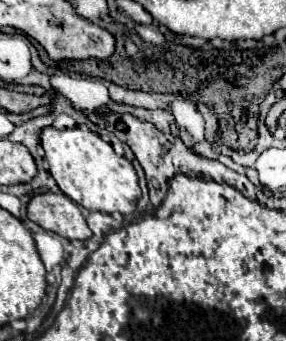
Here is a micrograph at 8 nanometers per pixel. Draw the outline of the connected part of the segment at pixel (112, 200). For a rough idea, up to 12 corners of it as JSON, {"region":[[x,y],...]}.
{"region":[[42,130],[50,174],[88,210],[132,214],[132,162],[98,134]]}

